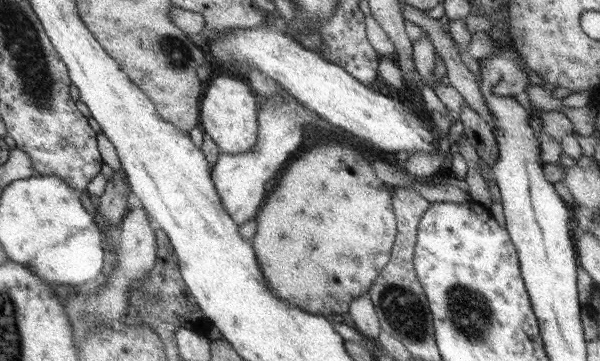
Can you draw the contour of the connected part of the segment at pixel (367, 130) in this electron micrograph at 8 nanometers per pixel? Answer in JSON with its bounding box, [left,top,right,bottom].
[209,27,437,154]

